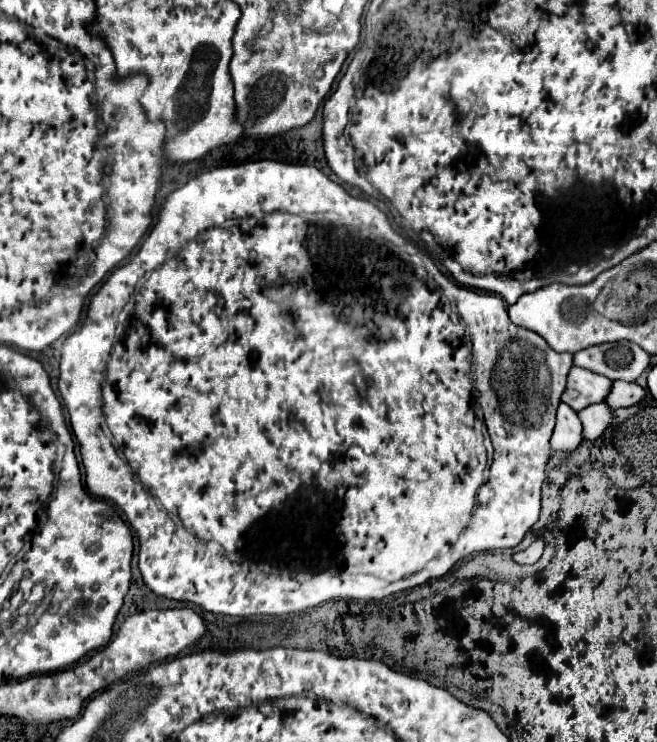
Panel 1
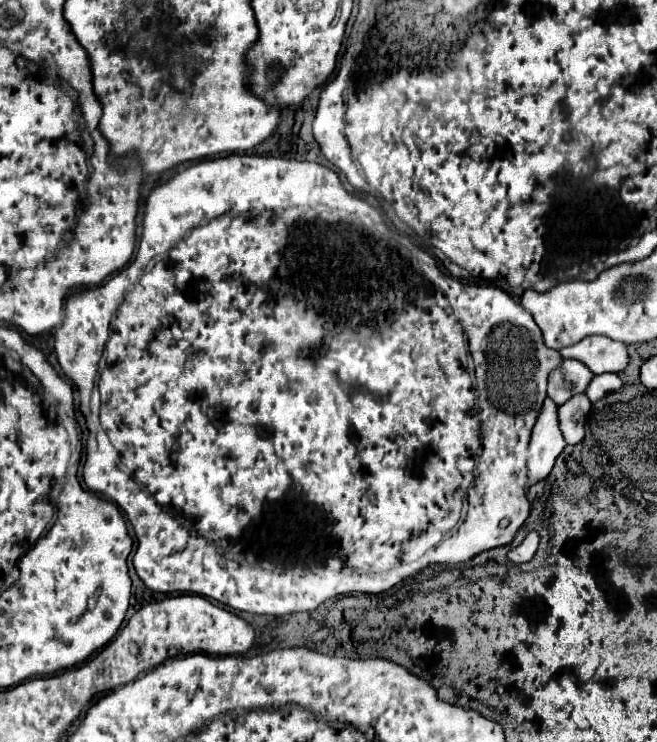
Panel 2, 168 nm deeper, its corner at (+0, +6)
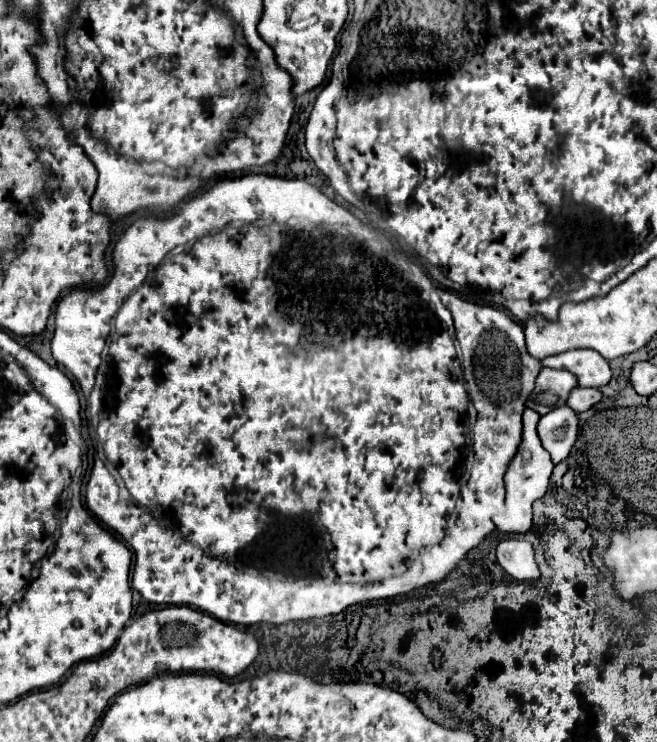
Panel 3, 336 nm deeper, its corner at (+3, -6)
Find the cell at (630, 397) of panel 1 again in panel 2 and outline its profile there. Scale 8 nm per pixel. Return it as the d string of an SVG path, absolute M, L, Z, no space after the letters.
M599 374L599 376L595 376L595 378L589 382L589 386L587 386L587 390L585 390L585 396L587 396L591 402L597 402L597 400L603 398L607 392L615 392L615 390L619 390L621 386L623 386L623 382L619 380L617 374Z

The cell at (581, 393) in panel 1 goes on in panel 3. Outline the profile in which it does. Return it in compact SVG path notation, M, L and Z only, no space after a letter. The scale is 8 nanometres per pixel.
M544 368L536 378L536 388L532 392L532 398L528 398L526 406L536 410L540 416L544 416L554 408L560 408L568 400L572 388L576 386L578 380L574 374L566 370Z

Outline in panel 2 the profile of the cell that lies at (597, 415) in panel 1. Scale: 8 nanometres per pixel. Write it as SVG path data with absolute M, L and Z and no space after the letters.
M585 394L573 396L563 406L559 406L559 430L567 444L577 444L583 440L585 434L585 420L591 410L591 402Z

